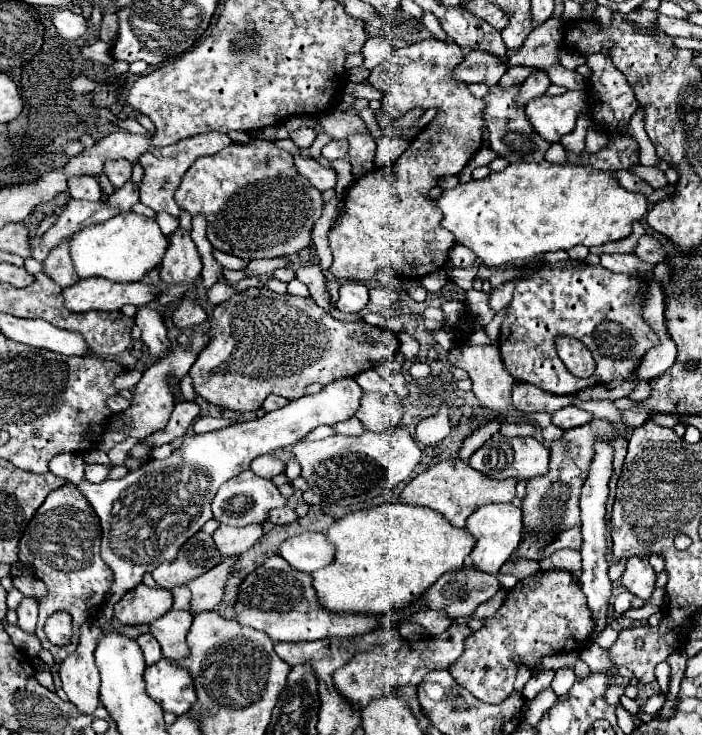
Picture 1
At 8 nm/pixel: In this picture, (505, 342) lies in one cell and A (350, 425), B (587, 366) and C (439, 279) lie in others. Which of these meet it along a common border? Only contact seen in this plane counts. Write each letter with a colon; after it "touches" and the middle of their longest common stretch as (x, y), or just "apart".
A: apart
B: touches (565, 364)
C: apart

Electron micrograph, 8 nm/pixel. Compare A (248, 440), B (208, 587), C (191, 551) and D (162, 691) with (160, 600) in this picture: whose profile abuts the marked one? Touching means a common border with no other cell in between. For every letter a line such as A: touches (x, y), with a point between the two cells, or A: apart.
A: touches (121, 598)
B: apart
C: touches (163, 588)
D: apart

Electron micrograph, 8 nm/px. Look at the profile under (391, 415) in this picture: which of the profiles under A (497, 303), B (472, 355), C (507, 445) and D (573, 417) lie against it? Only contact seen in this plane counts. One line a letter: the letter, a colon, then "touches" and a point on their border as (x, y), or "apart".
A: apart
B: apart
C: apart
D: apart

